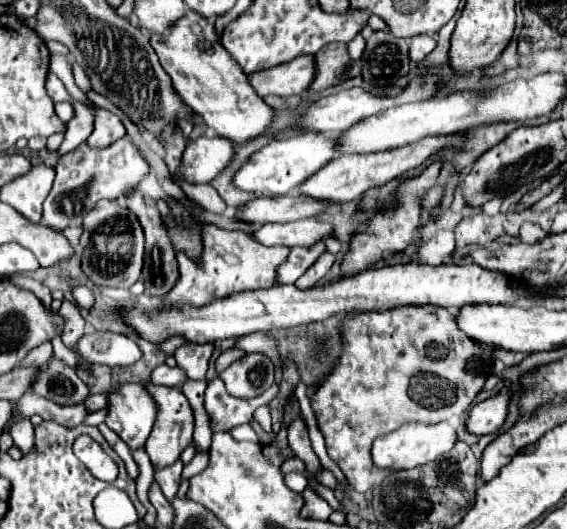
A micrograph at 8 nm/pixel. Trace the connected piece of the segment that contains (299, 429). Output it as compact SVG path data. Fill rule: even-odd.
M301 417L297 421L293 421L293 425L289 425L289 447L295 451L295 455L299 459L303 459L307 463L307 471L315 477L317 471L321 469L321 463L319 463L317 455L311 449L307 427L305 427Z

